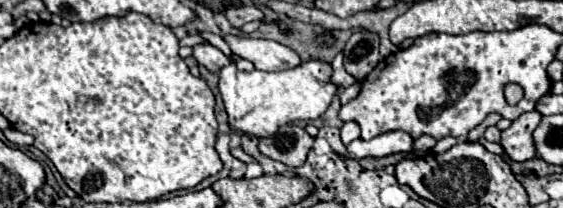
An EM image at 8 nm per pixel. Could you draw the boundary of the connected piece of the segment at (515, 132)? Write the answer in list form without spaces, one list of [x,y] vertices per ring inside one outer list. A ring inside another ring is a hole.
[[[525,112],[521,114],[511,128],[501,132],[501,146],[505,150],[505,154],[515,160],[515,162],[525,162],[535,158],[535,148],[533,148],[533,130],[537,128],[541,120],[539,112]]]

